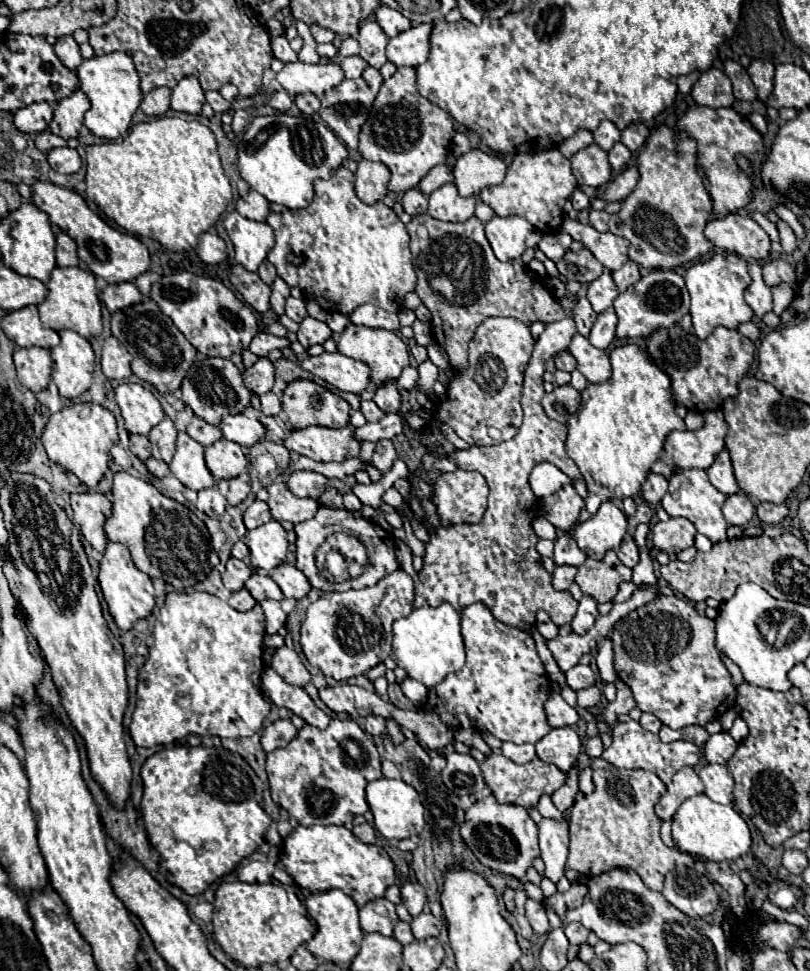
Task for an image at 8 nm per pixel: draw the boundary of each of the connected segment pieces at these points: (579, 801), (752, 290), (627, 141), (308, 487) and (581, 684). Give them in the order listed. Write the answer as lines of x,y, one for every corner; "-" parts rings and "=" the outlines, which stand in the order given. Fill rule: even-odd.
603,758
593,760
591,768
593,768
595,790
591,794
577,794
575,804
571,806
571,814
569,814
571,842
569,842
569,858
567,858
565,868
575,870
587,878
599,876
599,872
607,872
611,868
631,868
641,876
641,880
645,882
647,888
661,890
663,878
669,870
677,868
679,864
681,866
695,864
695,860
691,856
667,848
663,844
663,840
659,838
661,820
655,816
653,806
667,790
665,784
659,780
659,776
655,776
653,772
645,772
645,770
619,770
613,764
605,762
=
749,262
749,276
751,276
751,284
745,288
745,302
759,318
763,318
763,314
773,308
771,288
763,282
761,266
757,262
=
635,122
635,124
629,124
629,126
623,130
621,142
623,142
631,152
637,152
637,150
645,144
647,136
649,136
647,126
641,124
641,122
=
311,470
291,472
291,476
287,480
287,488
297,498
315,498
315,500
319,500
319,496
325,492
327,484
329,484
329,480
323,474
311,472
=
577,664
573,666
567,674
567,686
571,686
573,690
581,690
581,688
589,688
593,684
597,684
597,676
595,672
591,670
591,666
585,666
585,664

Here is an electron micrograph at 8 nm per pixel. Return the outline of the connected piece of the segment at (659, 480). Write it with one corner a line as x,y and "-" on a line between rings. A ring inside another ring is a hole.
649,474
641,486
641,496
647,504
659,504
667,492
667,478
659,474

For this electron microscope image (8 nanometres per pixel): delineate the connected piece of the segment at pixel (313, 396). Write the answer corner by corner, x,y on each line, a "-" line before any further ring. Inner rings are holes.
293,380
283,390
283,412
293,430
307,426
343,428
349,424
351,406
325,386
311,380

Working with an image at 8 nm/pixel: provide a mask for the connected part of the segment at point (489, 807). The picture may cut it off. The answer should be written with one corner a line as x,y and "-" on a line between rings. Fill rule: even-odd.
495,796
477,800
467,812
461,826
461,836
465,844
475,852
481,864
515,878
525,876
527,868
539,856
537,844
537,824
531,820
527,808
517,804
499,804

